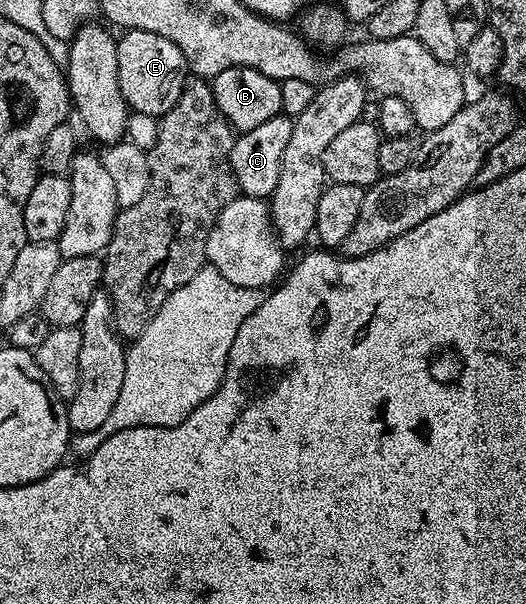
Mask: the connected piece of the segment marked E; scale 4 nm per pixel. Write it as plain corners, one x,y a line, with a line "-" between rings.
124,30
117,39
117,81
121,81
121,97
125,97
131,111
161,117
177,105
177,97
189,82
189,72
181,49
169,37

